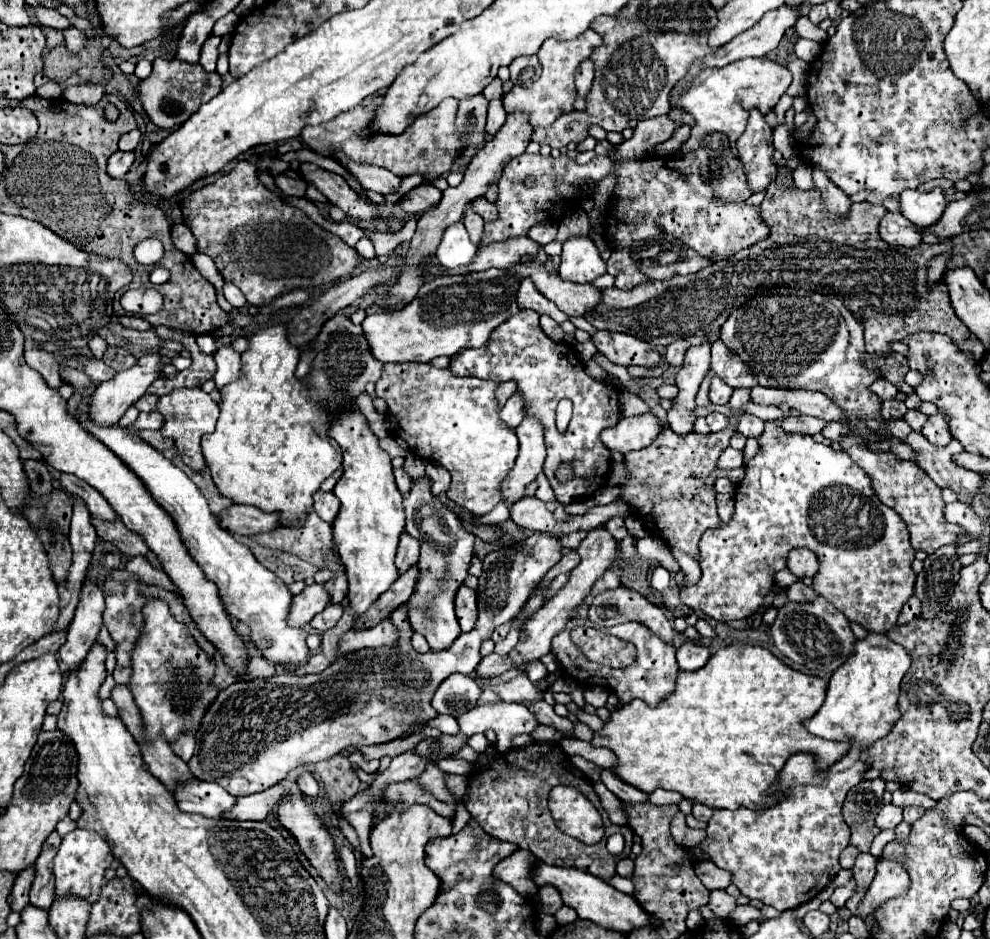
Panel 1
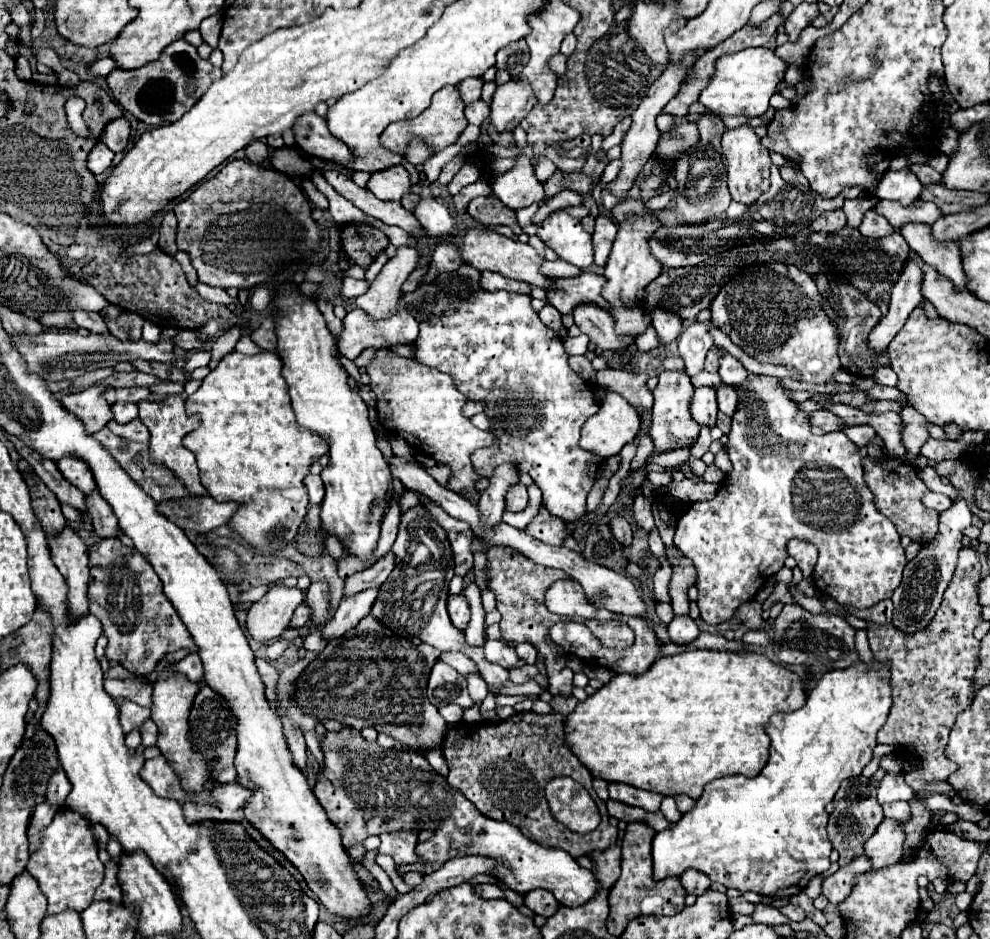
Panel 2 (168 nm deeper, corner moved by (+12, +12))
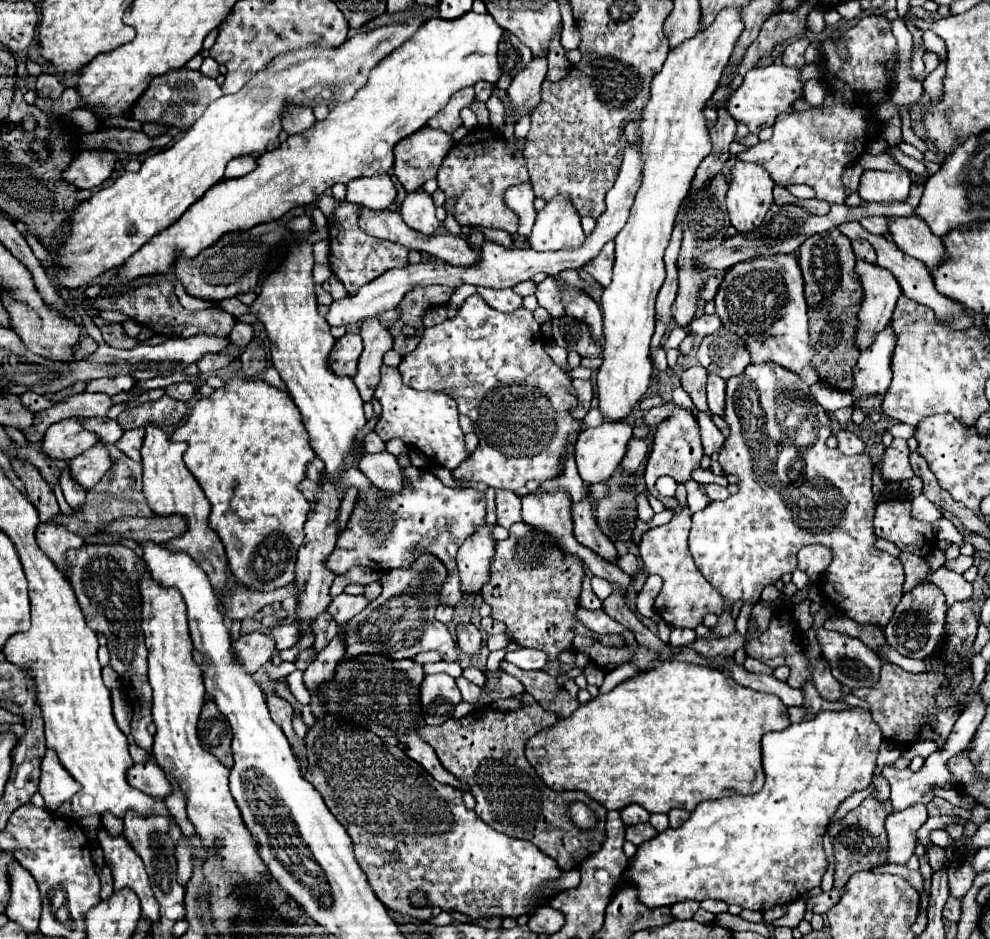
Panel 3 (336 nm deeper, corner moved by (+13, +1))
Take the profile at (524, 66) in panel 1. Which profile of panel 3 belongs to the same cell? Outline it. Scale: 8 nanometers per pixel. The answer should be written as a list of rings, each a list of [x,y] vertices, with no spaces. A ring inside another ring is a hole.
[[[505,31],[505,37],[501,39],[499,45],[499,67],[505,75],[515,77],[525,65],[529,65],[533,53],[527,45],[523,45],[513,33]]]

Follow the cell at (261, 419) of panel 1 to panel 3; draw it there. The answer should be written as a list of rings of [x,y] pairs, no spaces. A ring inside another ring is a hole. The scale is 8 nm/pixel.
[[[233,379],[213,395],[199,399],[187,423],[175,429],[171,441],[185,441],[189,445],[183,455],[185,465],[191,469],[211,503],[209,525],[221,537],[229,559],[229,571],[241,585],[273,591],[293,583],[297,549],[305,539],[303,525],[311,511],[309,501],[297,489],[297,483],[305,477],[305,465],[315,453],[309,445],[309,437],[305,437],[299,409],[291,397],[265,381]]]

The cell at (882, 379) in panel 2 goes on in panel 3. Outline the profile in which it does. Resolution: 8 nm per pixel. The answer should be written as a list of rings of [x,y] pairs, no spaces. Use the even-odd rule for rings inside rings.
[[[887,327],[883,329],[875,343],[861,353],[855,369],[853,369],[853,405],[863,411],[879,409],[883,395],[891,383],[891,353],[895,347],[895,335]]]

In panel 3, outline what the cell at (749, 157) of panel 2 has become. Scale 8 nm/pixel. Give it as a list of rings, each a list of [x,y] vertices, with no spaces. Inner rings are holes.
[[[739,161],[733,167],[731,175],[733,175],[733,181],[727,191],[727,213],[729,213],[731,225],[737,229],[737,233],[747,235],[747,233],[753,233],[763,223],[765,213],[769,211],[769,207],[773,203],[771,191],[775,187],[775,183],[771,181],[769,173],[765,173],[763,167],[753,165],[753,163],[743,163],[743,161]]]

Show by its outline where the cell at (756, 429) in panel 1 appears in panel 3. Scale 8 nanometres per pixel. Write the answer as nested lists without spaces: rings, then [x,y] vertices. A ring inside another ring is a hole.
[[[709,373],[707,377],[707,403],[713,415],[723,415],[725,405],[725,379]]]

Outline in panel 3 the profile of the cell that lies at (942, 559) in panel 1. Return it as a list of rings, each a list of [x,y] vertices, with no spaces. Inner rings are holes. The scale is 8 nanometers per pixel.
[[[929,583],[929,585],[913,587],[913,591],[903,595],[903,599],[899,601],[899,605],[895,609],[893,619],[889,621],[889,625],[885,629],[887,643],[905,657],[911,657],[911,659],[929,657],[929,653],[935,653],[937,645],[941,643],[943,627],[945,627],[945,613],[947,613],[945,595],[937,585]]]

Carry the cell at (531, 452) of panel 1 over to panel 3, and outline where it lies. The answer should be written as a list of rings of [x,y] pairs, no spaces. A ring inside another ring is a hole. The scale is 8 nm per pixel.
[[[485,525],[459,547],[457,571],[465,597],[481,595],[483,585],[489,583],[489,565],[495,551],[495,541],[489,537],[491,529],[491,525]]]

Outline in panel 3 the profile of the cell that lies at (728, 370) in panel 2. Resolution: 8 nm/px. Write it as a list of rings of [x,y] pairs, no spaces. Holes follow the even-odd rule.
[[[721,327],[717,333],[705,337],[697,349],[699,363],[709,371],[723,379],[729,379],[751,363],[749,351],[745,351],[745,341],[729,329]]]

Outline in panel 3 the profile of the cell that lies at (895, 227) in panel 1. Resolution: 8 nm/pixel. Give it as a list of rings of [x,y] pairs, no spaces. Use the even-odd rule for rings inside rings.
[[[855,239],[855,241],[853,241],[853,251],[855,251],[857,259],[867,261],[867,263],[875,263],[875,249],[871,247],[869,241],[865,241],[865,239]]]

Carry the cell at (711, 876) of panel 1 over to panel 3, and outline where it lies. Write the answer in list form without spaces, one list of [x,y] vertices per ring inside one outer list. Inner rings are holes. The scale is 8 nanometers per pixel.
[[[683,901],[683,903],[675,903],[671,907],[671,915],[673,915],[673,919],[685,921],[685,919],[693,919],[697,909],[699,909],[697,901]]]

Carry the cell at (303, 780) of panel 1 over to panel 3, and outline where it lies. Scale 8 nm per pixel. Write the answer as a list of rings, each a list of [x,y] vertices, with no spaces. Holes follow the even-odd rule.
[[[271,693],[267,695],[267,707],[269,707],[269,713],[271,713],[273,721],[283,729],[283,733],[287,735],[287,739],[293,741],[293,737],[295,737],[295,731],[293,731],[293,727],[291,727],[293,707],[291,707],[285,699],[281,699],[281,697],[277,697],[277,695],[273,697]]]

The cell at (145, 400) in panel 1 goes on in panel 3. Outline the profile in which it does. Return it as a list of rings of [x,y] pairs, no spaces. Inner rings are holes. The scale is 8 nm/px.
[[[81,393],[71,395],[49,409],[43,409],[37,413],[37,425],[33,425],[33,433],[25,433],[27,441],[39,443],[43,433],[49,425],[63,421],[63,419],[87,419],[87,417],[105,417],[111,407],[111,397],[105,393]]]

